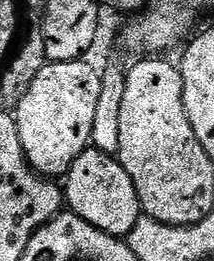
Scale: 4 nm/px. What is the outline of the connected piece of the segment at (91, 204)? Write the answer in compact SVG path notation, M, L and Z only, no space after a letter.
M89 147L67 168L65 174L65 205L85 223L105 231L111 237L126 238L132 227L139 222L141 210L137 193L129 175L120 167L114 156L106 157L96 147Z

